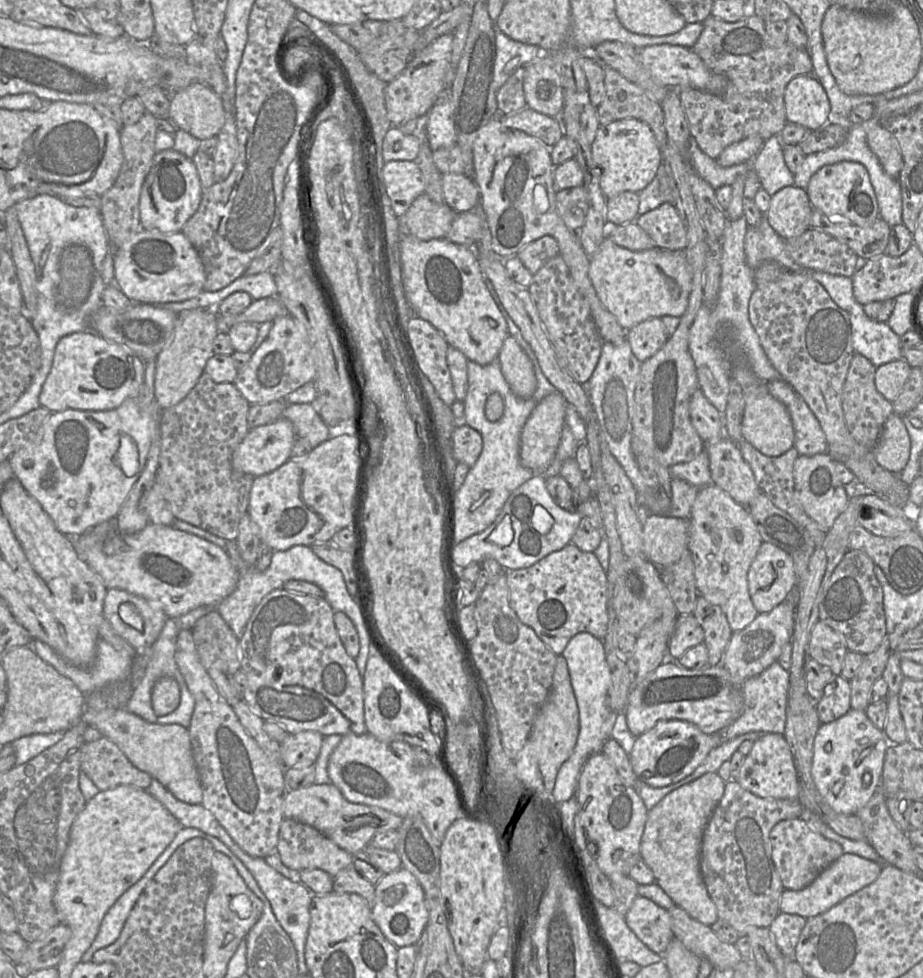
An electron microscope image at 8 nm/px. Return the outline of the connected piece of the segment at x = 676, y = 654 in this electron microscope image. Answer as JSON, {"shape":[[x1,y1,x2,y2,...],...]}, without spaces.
{"shape":[[693,614,678,615,674,631,668,642,667,656,677,661,688,649,703,641,704,631]]}

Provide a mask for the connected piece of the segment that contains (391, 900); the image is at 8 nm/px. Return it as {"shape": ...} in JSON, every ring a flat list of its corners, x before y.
{"shape":[[404,867,385,874,375,885,375,899,371,914,383,935,397,948,415,945,429,919,424,891,415,876]]}

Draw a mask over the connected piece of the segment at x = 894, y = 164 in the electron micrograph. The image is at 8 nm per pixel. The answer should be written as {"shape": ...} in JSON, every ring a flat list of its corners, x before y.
{"shape":[[877,125,868,131,866,140,884,172,898,179,902,169,902,154,896,138,882,125]]}

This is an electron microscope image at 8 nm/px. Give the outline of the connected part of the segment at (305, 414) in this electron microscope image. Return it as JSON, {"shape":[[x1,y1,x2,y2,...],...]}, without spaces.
{"shape":[[309,403,287,404,282,412,294,426,296,436,309,441,312,448,329,439,329,427]]}

